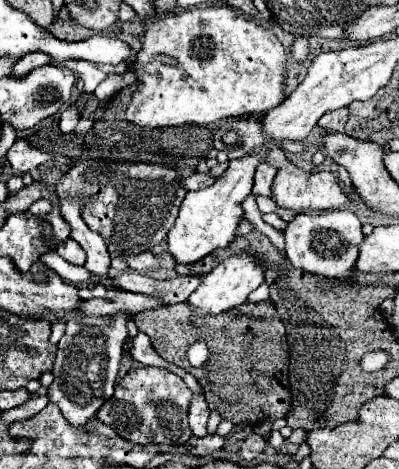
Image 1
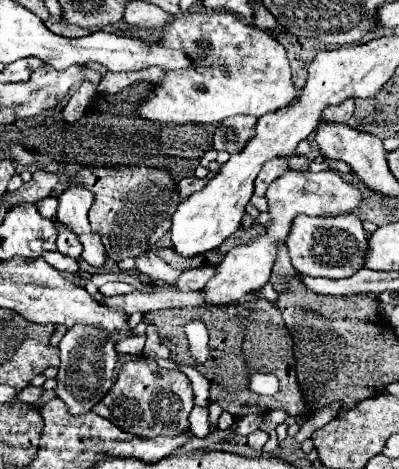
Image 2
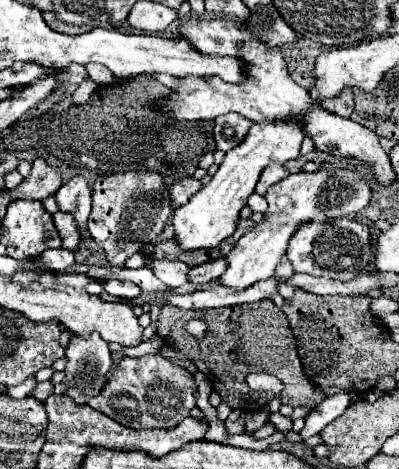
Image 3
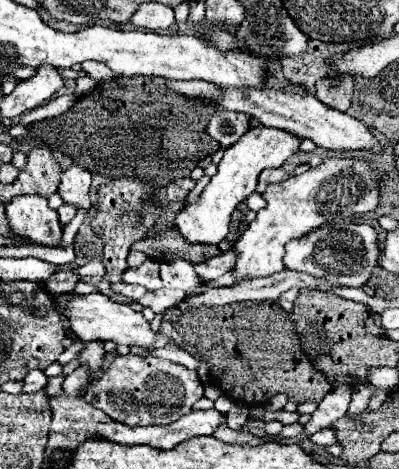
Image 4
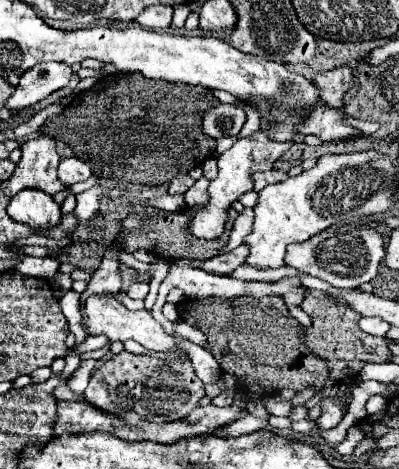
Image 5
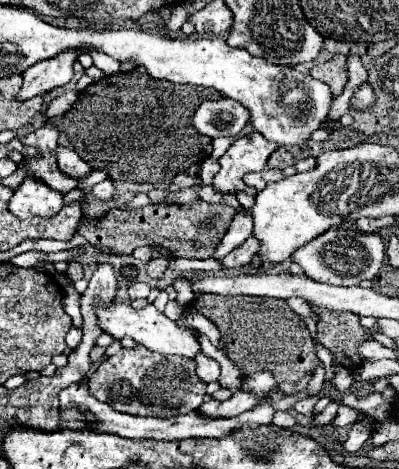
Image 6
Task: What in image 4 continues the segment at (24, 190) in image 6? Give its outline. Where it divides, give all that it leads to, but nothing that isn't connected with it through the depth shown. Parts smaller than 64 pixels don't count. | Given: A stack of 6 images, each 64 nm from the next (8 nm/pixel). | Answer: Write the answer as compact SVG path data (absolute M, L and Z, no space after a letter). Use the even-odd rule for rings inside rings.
M24 194L10 200L6 216L16 236L28 236L34 244L60 246L62 226L58 212L48 206L48 200L38 194Z

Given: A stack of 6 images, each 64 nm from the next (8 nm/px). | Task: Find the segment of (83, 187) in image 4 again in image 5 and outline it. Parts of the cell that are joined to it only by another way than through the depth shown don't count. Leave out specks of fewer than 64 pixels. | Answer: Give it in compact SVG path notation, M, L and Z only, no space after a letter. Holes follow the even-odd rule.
M68 156L68 158L62 158L60 160L60 166L58 166L58 178L64 180L64 184L68 184L68 188L76 182L82 182L86 178L90 178L92 170L88 164L84 164L80 158L76 156Z

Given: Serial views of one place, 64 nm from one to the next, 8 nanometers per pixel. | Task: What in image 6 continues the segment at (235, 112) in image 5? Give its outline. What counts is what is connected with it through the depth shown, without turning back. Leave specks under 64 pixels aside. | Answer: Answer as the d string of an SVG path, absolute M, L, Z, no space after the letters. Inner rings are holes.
M206 100L194 112L194 126L198 132L210 138L222 136L236 136L248 124L248 110L230 100Z

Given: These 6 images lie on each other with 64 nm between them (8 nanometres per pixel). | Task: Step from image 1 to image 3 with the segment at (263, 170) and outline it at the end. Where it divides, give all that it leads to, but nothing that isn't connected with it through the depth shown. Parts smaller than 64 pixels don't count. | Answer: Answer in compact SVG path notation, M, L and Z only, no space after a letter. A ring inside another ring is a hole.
M270 164L268 168L264 168L264 172L262 172L260 180L258 180L256 192L258 192L260 196L262 196L262 194L266 194L268 186L272 186L272 184L276 184L276 182L284 180L286 176L288 176L288 170L286 170L286 166L280 166L280 164Z

